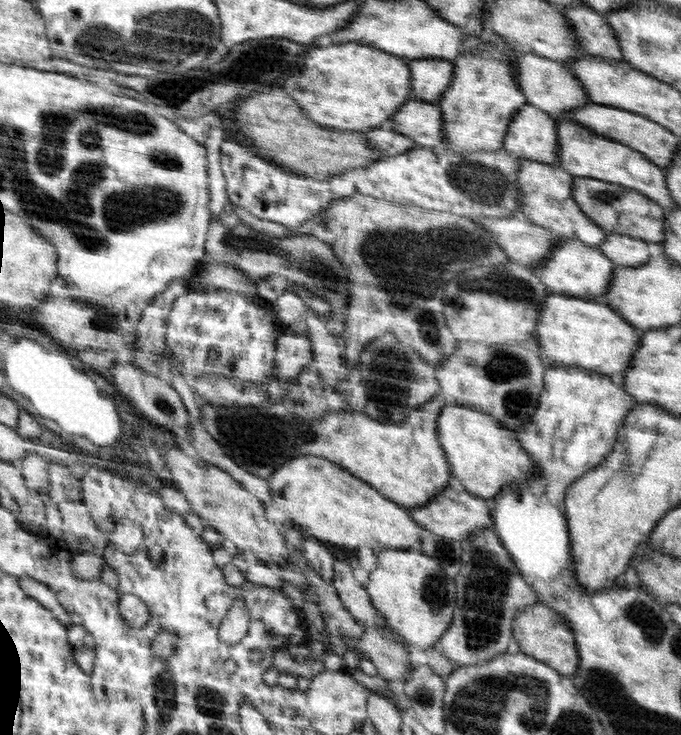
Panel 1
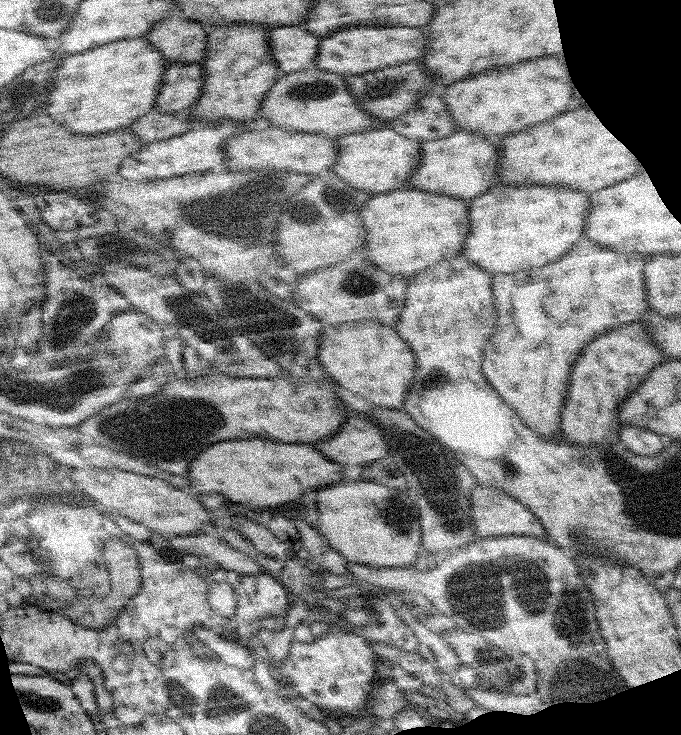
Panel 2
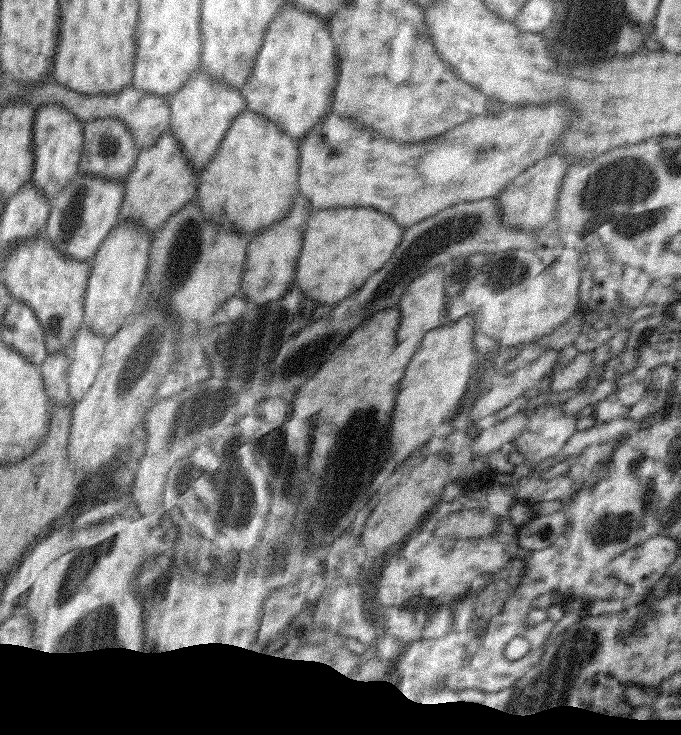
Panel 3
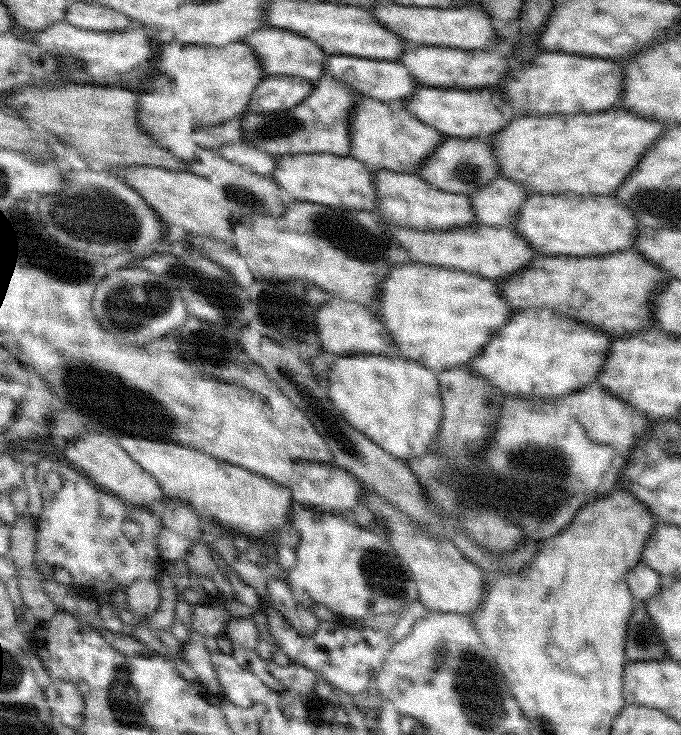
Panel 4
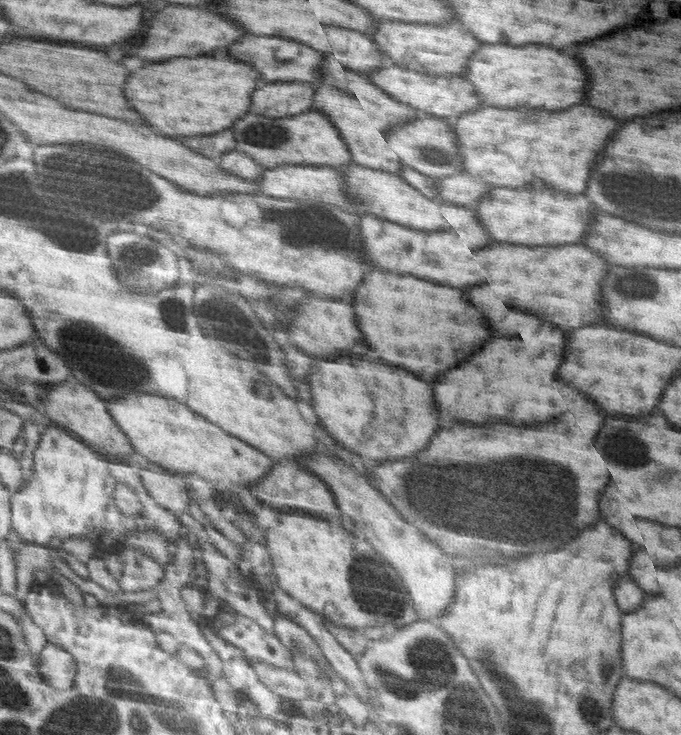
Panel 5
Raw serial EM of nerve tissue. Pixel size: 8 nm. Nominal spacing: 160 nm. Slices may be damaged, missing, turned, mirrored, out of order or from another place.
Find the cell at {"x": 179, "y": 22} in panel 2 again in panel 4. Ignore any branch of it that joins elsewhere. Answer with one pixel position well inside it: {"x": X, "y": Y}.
{"x": 284, "y": 52}

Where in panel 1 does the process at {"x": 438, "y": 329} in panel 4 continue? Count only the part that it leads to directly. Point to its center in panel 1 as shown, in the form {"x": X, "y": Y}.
{"x": 577, "y": 332}

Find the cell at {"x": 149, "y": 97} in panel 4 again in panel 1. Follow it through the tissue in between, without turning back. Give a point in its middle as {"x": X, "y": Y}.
{"x": 348, "y": 87}

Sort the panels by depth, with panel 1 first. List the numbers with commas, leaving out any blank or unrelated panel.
1, 2, 3, 4, 5

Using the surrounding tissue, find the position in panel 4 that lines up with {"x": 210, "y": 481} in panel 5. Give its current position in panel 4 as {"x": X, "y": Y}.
{"x": 214, "y": 509}

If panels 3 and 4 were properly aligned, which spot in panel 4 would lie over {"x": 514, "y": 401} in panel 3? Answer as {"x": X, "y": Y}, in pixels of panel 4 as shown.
{"x": 246, "y": 590}

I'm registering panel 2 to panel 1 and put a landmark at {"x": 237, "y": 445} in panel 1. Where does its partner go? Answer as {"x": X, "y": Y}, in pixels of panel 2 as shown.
{"x": 161, "y": 451}

